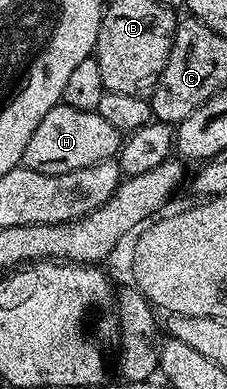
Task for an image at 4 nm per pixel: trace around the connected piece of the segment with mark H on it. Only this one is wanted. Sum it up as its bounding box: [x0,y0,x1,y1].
[22,105,120,175]

